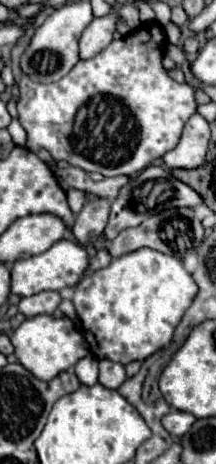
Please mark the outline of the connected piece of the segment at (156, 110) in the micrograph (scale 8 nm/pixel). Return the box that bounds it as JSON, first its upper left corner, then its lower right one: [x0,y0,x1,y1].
[18,23,196,177]

